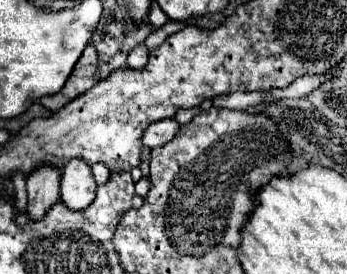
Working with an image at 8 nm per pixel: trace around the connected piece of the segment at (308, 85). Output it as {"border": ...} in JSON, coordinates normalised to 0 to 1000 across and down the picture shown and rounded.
{"border":[[[942,263],[942,270],[931,270],[931,277],[873,277],[873,285],[850,292],[850,299],[833,314],[833,343],[839,343],[839,350],[821,350],[821,321],[816,321],[816,328],[810,328],[810,358],[862,358],[862,350],[879,350],[879,343],[890,343],[896,328],[919,321],[919,307],[925,307],[931,292],[942,292],[948,270],[954,270],[954,263]]]}

